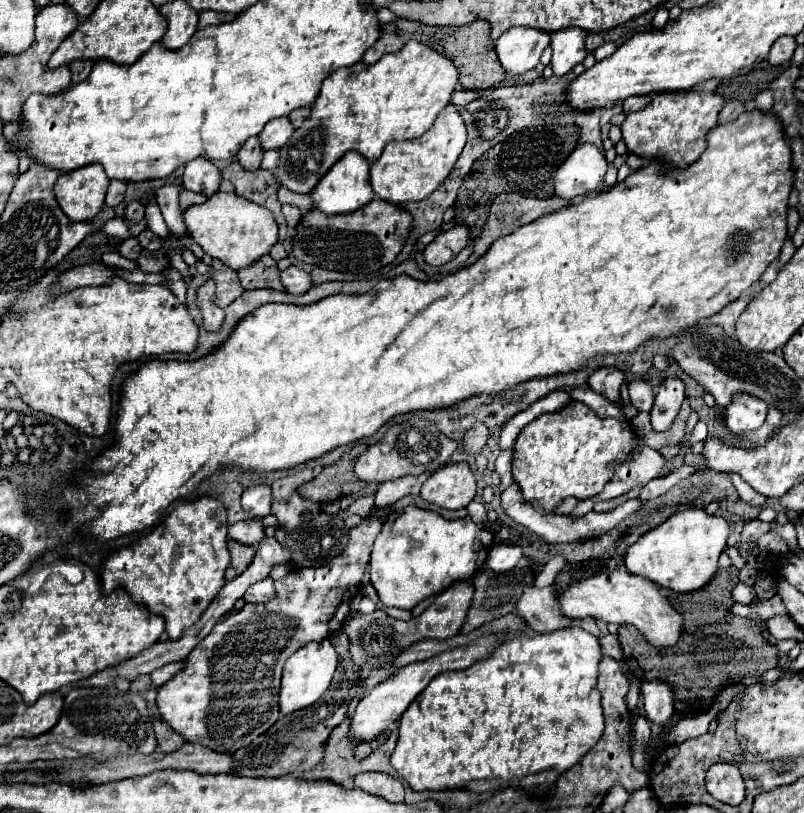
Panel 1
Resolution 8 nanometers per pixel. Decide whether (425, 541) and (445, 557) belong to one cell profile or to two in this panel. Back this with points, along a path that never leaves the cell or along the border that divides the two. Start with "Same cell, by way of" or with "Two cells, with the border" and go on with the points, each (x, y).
Same cell, by way of (439, 544)

